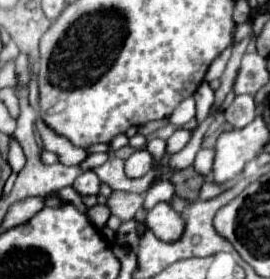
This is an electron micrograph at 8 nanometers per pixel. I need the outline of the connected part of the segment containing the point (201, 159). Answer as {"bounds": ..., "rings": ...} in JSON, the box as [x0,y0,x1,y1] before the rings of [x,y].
{"bounds":[194,148,214,176],"rings":[[[200,148],[194,160],[194,168],[196,172],[208,176],[212,172],[212,162],[214,162],[214,150],[212,148]]]}

